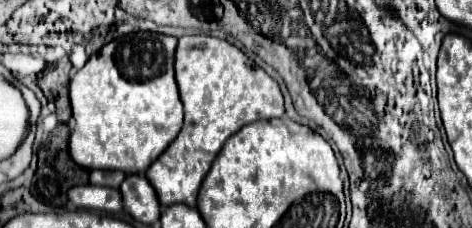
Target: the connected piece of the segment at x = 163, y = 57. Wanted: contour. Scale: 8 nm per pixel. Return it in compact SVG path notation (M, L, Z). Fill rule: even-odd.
M137 31L117 37L93 53L71 77L69 95L75 127L69 139L71 159L85 169L145 173L173 143L183 127L183 103L175 81L177 37Z

